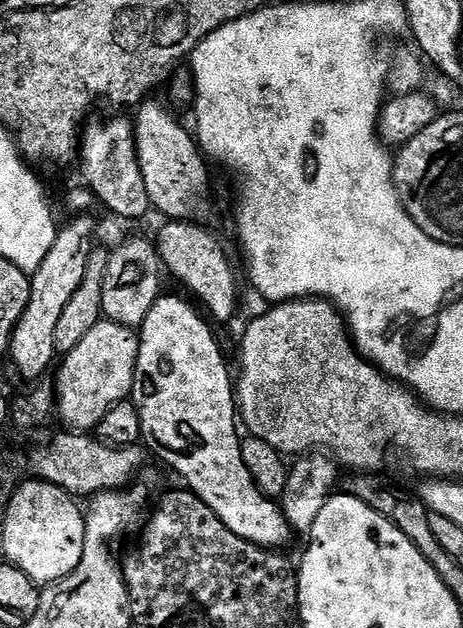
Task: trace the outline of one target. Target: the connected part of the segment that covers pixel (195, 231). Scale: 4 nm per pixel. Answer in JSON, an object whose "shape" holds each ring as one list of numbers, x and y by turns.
{"shape":[[166,222,158,236,156,252,165,271,169,275,171,272,188,291,195,292,202,299,201,307,211,317,214,315,218,320,230,320,238,308,238,284,234,281,234,268,225,250,218,245,217,238,202,228,205,227,194,222]]}

